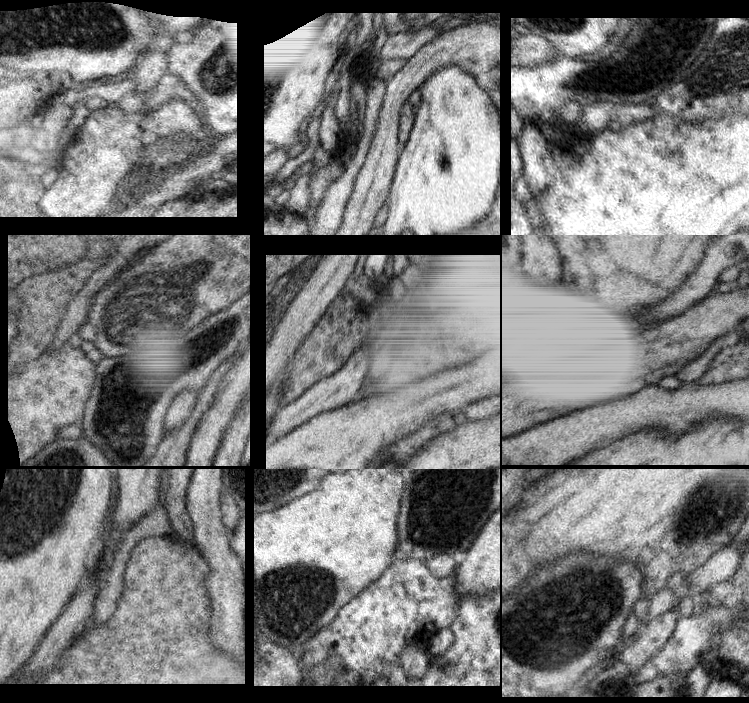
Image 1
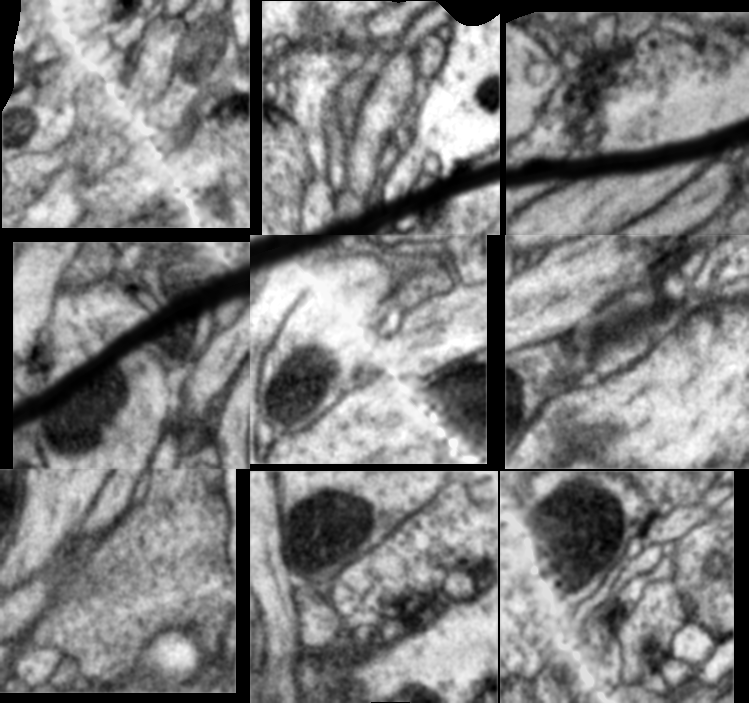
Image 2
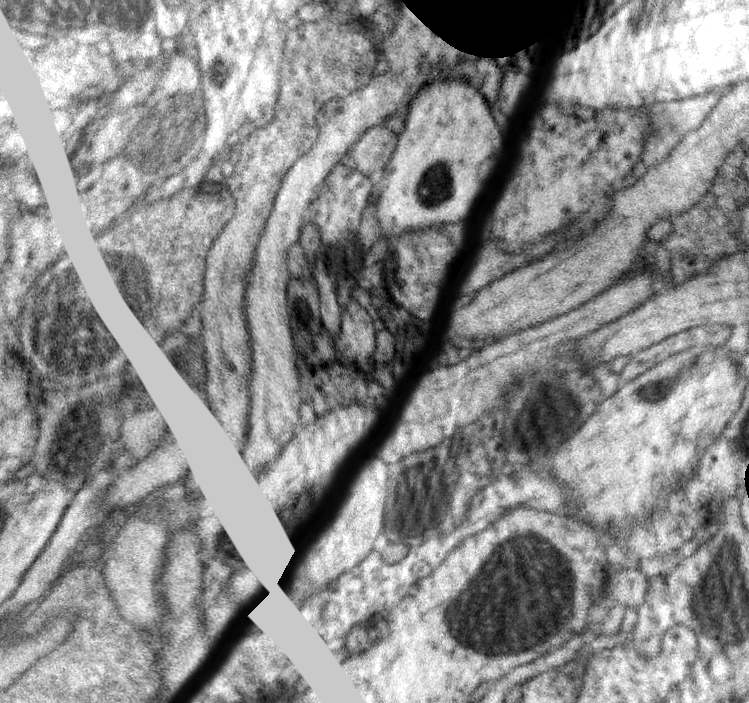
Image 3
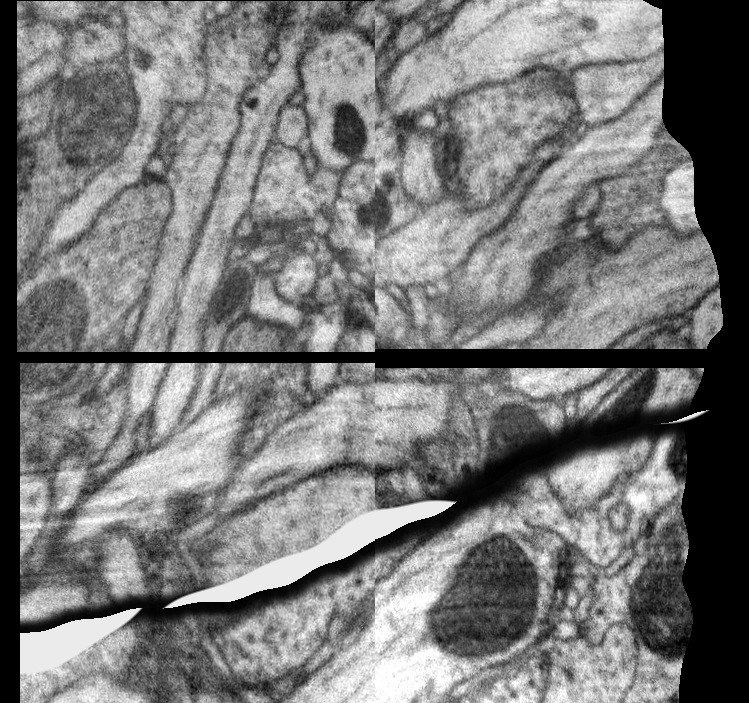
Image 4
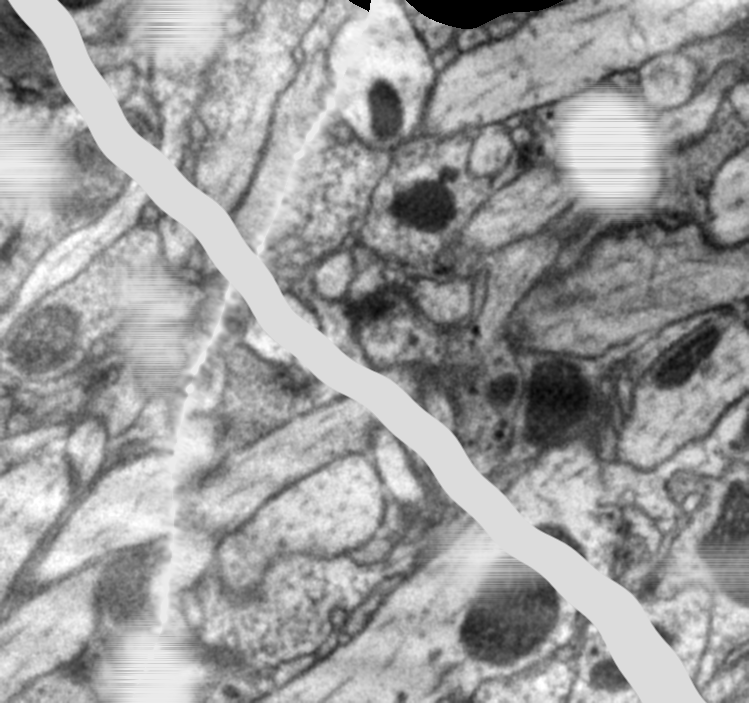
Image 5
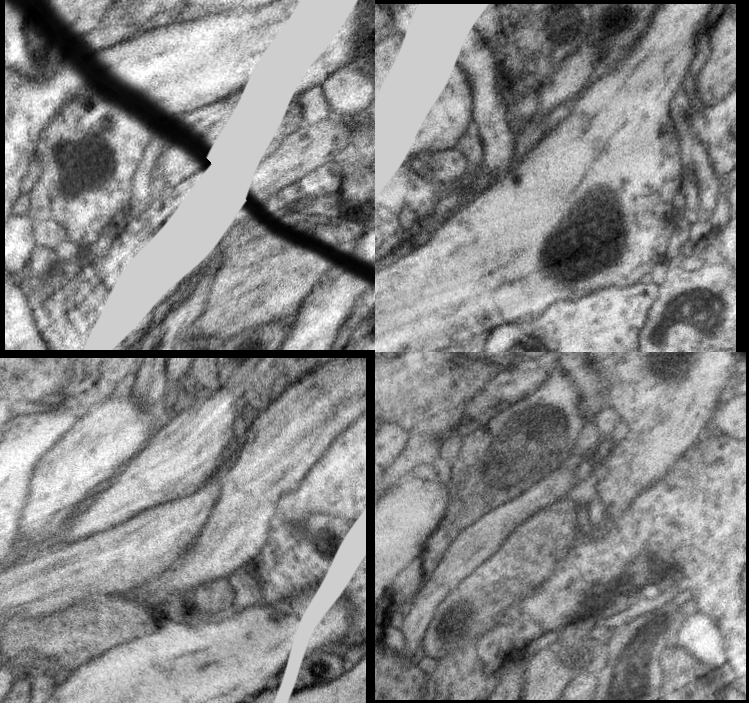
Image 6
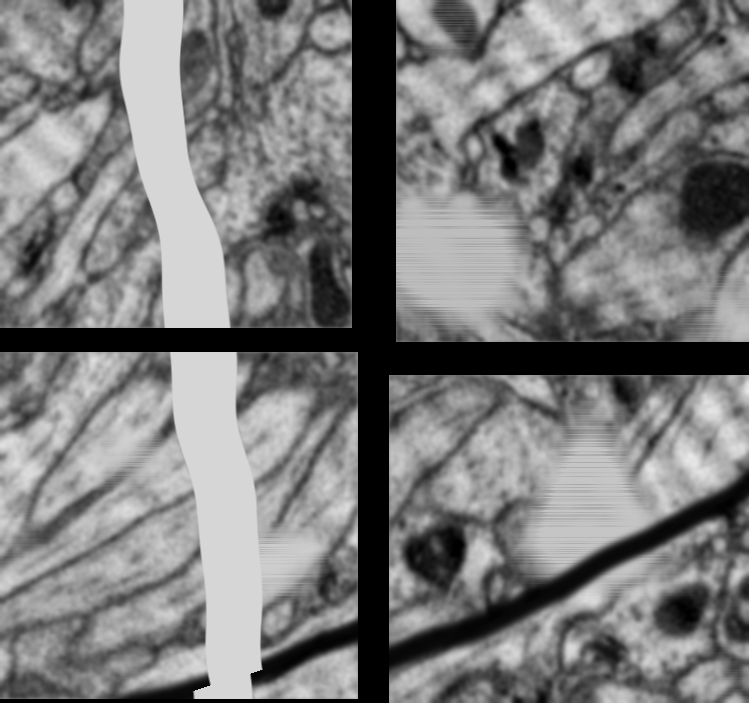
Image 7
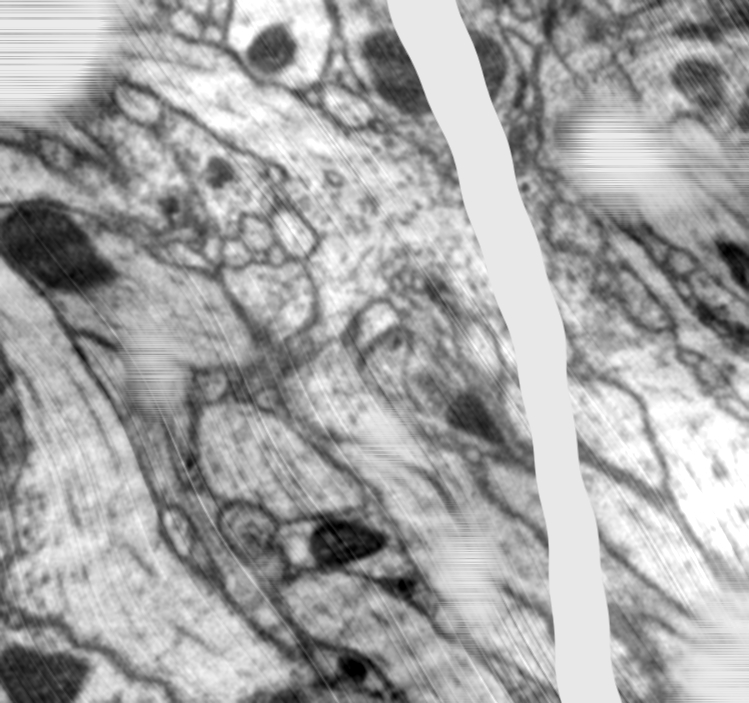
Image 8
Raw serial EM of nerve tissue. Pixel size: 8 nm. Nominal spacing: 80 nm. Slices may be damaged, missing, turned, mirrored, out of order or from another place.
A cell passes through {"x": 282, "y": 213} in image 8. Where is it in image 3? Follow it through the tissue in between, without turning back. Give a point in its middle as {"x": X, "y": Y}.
{"x": 358, "y": 331}

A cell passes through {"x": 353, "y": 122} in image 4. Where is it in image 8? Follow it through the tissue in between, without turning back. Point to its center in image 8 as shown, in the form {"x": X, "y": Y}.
{"x": 276, "y": 28}

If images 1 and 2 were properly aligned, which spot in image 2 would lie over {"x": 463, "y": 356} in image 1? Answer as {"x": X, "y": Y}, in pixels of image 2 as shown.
{"x": 481, "y": 219}

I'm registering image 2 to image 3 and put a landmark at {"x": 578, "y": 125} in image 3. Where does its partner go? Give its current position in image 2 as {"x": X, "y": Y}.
{"x": 695, "y": 56}

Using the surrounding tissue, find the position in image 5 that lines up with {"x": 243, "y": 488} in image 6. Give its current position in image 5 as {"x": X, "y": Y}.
{"x": 184, "y": 517}

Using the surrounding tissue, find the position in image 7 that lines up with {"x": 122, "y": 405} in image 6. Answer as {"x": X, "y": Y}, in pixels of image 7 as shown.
{"x": 129, "y": 403}

